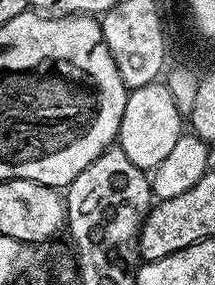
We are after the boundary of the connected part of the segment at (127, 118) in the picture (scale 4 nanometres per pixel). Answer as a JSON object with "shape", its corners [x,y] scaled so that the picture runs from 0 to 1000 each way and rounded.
{"shape":[[[726,281],[595,326],[544,509],[600,561],[619,561],[619,575],[637,575],[637,589],[702,604],[749,575],[749,561],[767,561],[767,547],[786,547],[786,533],[805,533],[805,505],[823,505],[856,456],[860,421],[828,400],[786,309]]]}

